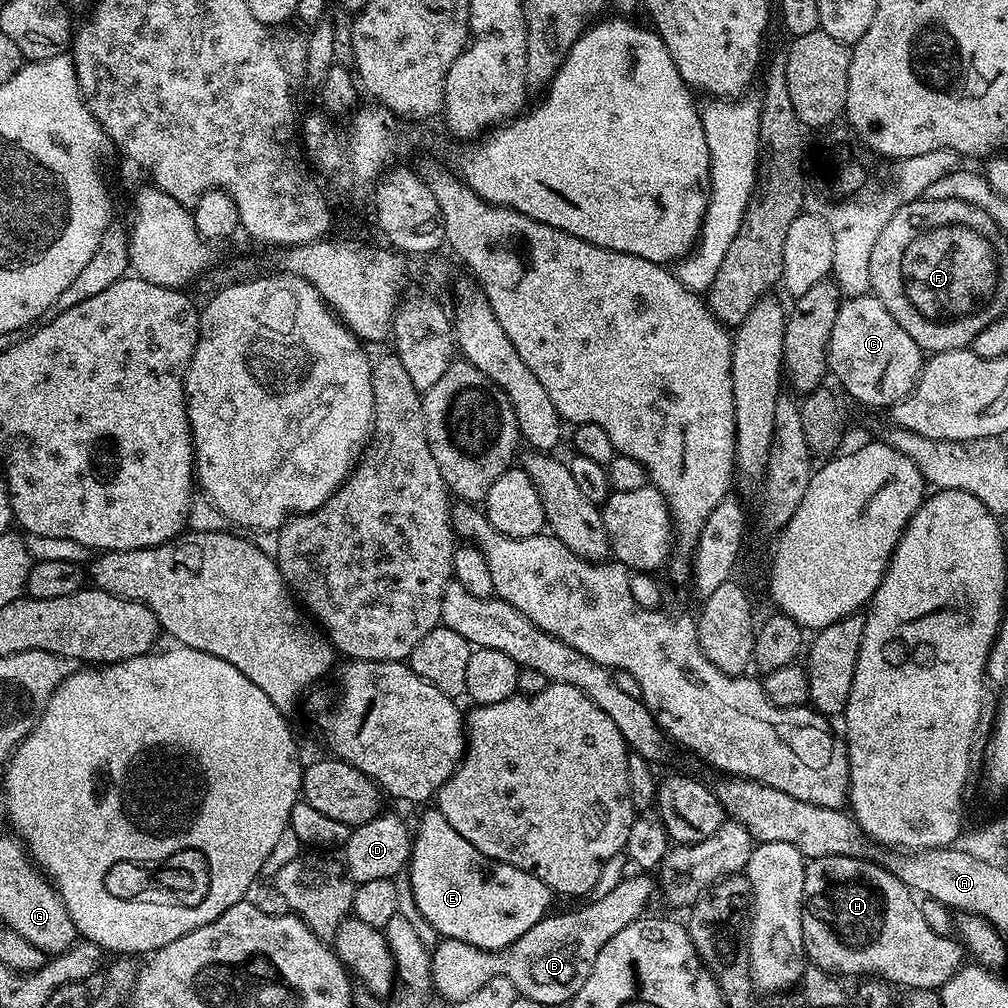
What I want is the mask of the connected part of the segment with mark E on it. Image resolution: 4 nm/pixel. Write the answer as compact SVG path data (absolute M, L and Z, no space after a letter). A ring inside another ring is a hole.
M428 806L423 809L412 837L412 855L406 867L406 877L412 888L412 902L419 919L430 925L437 937L457 939L458 942L469 943L482 951L498 952L510 946L522 937L535 923L549 915L554 901L554 893L534 874L526 874L526 870L518 870L518 866L503 864L501 860L491 860L482 854L446 818L442 818L440 809Z

